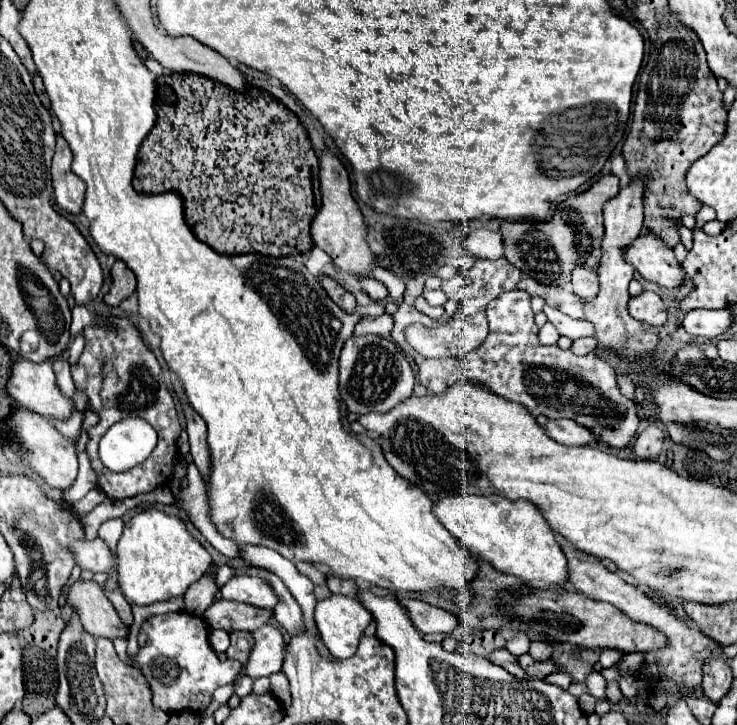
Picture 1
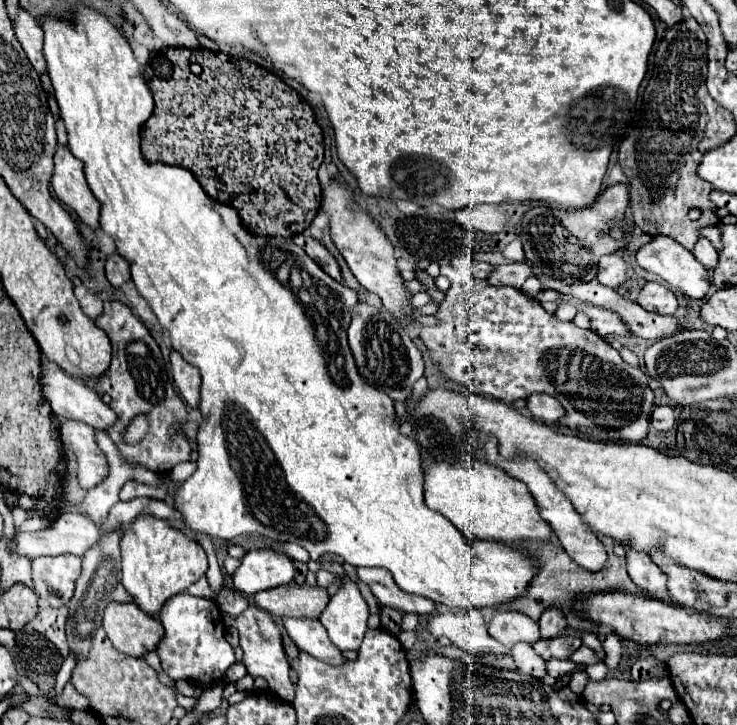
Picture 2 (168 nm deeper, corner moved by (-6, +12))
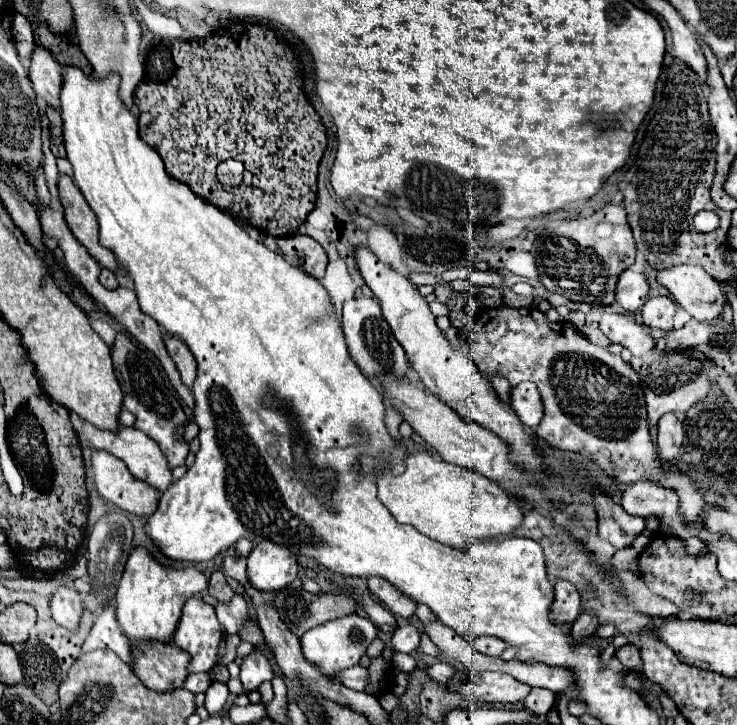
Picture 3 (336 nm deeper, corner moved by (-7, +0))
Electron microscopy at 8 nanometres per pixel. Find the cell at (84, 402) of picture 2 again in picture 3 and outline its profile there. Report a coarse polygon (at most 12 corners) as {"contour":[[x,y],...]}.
{"contour":[[82,422],[78,438],[112,452],[164,492],[172,472],[158,444],[136,428],[100,430]]}

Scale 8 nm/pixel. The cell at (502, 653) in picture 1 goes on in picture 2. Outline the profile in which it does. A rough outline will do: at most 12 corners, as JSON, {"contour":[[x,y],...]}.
{"contour":[[515,644],[513,656],[519,672],[545,678],[545,660],[531,644]]}

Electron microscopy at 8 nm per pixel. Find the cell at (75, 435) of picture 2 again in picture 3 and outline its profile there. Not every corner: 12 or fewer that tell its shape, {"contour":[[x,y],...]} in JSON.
{"contour":[[92,452],[98,494],[138,516],[158,506],[158,490],[134,478],[110,452]]}

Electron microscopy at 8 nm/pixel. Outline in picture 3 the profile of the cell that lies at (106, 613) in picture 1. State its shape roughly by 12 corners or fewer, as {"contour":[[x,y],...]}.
{"contour":[[172,642],[130,644],[132,670],[156,692],[180,688],[190,656]]}

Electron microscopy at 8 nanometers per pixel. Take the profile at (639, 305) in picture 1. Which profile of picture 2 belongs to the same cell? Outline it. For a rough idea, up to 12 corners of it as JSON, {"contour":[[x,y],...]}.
{"contour":[[647,282],[637,302],[657,314],[675,314],[675,294],[659,282]]}

